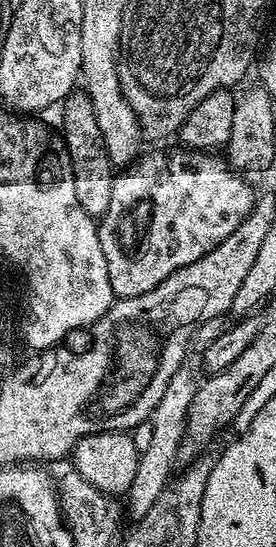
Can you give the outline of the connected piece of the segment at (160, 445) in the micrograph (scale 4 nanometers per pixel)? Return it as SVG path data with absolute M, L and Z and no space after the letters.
M191 365L180 367L174 373L174 377L170 377L170 385L166 385L166 393L162 393L162 401L158 401L158 405L152 411L150 416L153 423L151 442L140 453L138 473L134 473L134 485L130 485L126 496L126 515L133 524L142 521L142 517L150 513L154 501L158 501L158 497L173 478L172 466L176 461L178 462L180 447L186 441L188 410L201 382L201 376L196 376L196 371Z

